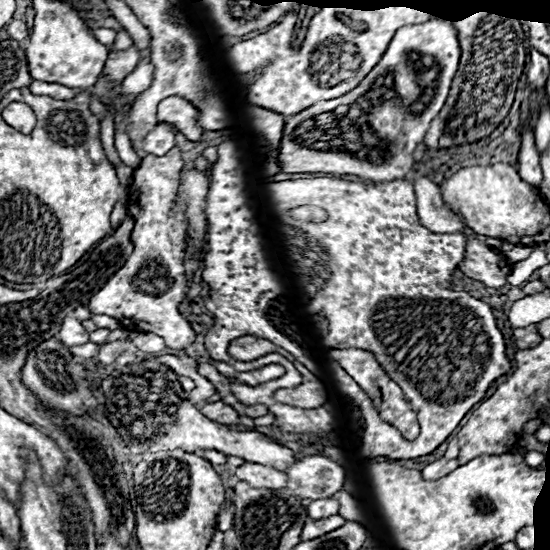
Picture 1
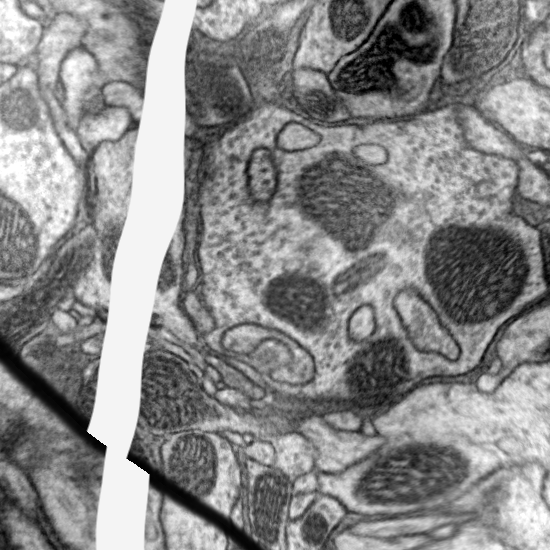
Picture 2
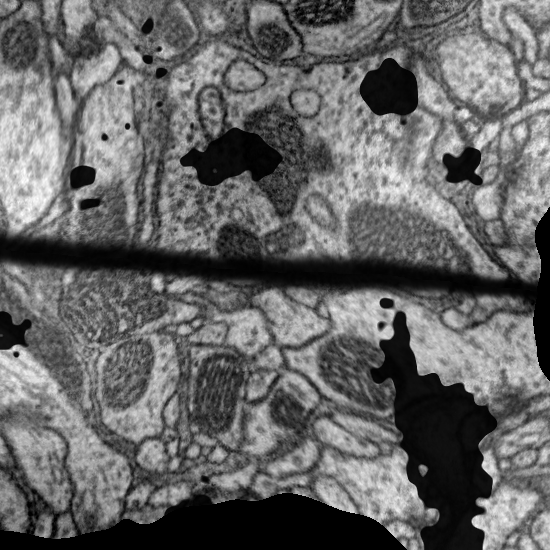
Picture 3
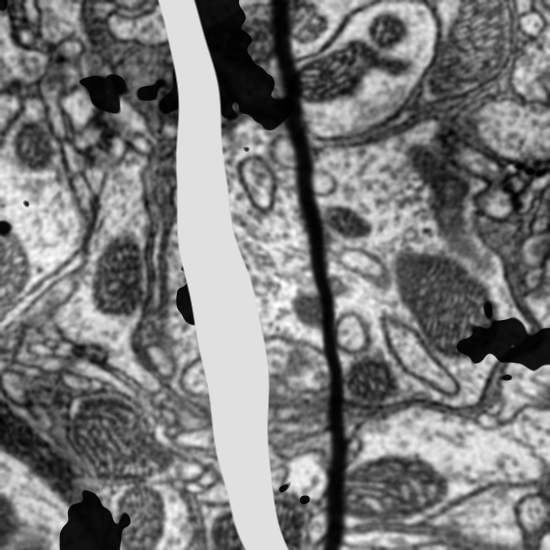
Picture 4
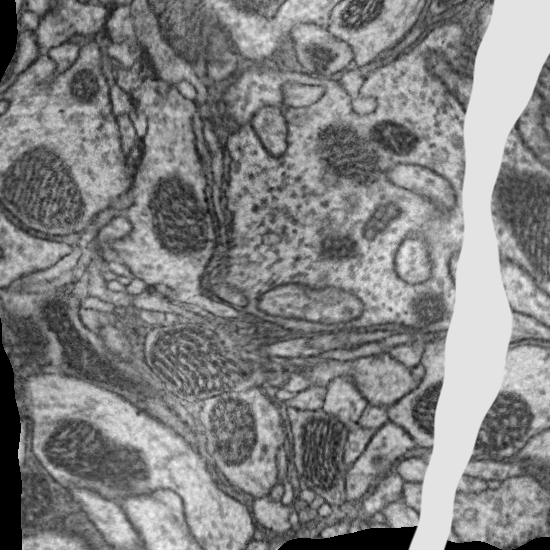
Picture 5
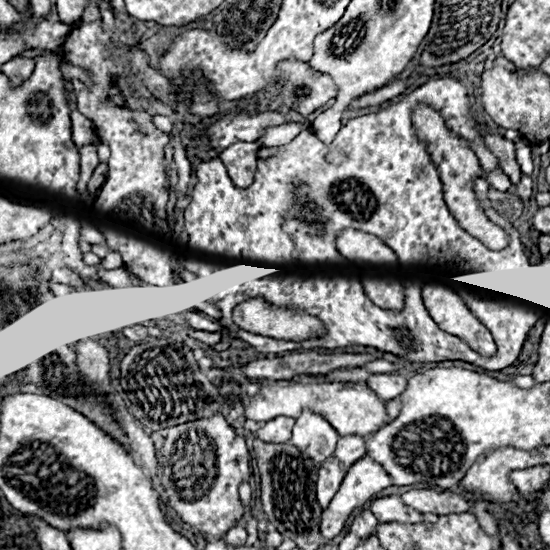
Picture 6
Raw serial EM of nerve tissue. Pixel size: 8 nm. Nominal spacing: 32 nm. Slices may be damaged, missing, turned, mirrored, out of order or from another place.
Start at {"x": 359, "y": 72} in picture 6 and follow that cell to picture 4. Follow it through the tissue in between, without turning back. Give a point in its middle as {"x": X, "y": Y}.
{"x": 367, "y": 76}

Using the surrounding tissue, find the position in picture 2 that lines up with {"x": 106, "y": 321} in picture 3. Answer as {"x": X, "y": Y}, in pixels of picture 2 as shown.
{"x": 168, "y": 410}

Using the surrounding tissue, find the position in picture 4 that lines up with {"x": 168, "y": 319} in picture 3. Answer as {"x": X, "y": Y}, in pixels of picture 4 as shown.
{"x": 174, "y": 474}

